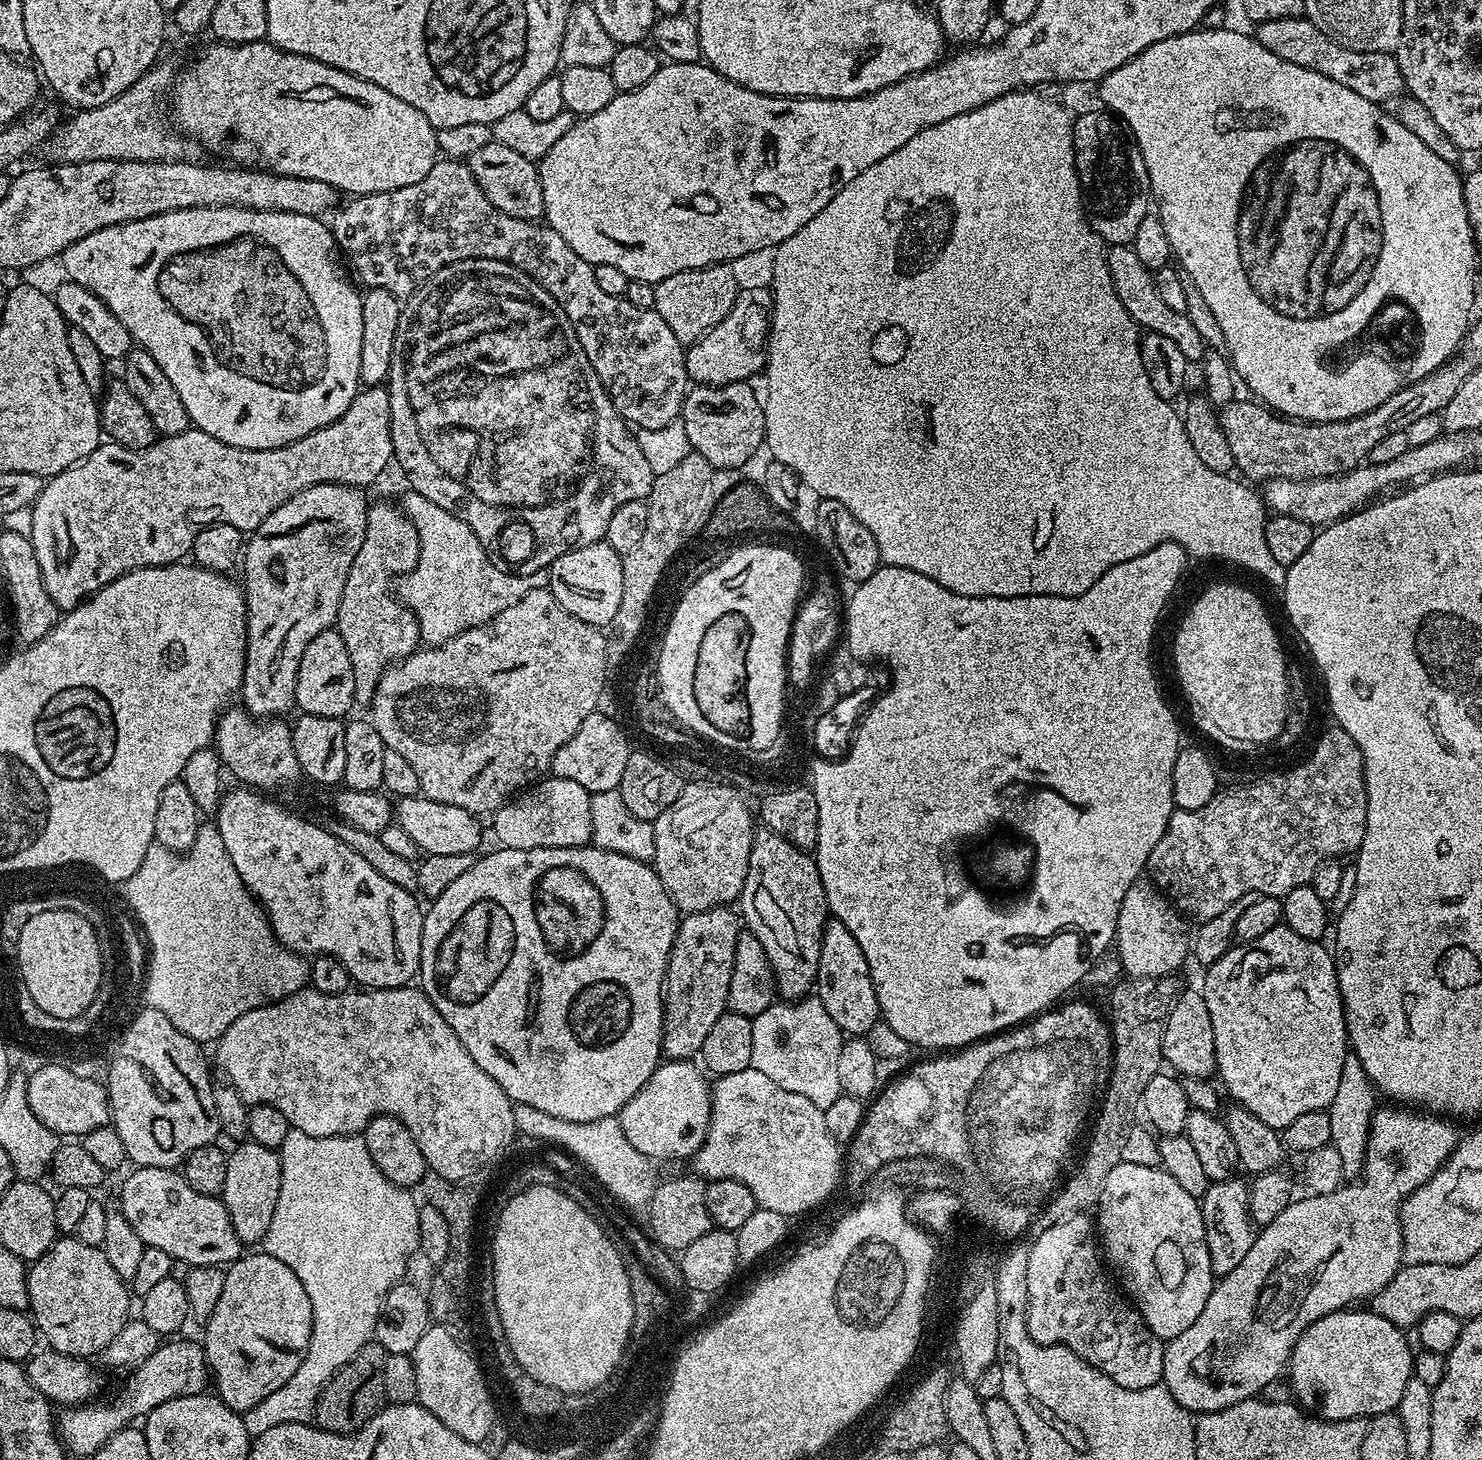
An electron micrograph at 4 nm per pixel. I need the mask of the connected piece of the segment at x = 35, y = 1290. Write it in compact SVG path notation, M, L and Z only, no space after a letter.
M61 1235L37 1260L31 1261L28 1273L28 1308L36 1325L36 1331L49 1349L77 1358L99 1357L101 1350L110 1346L130 1319L128 1296L130 1288L124 1279L110 1266L103 1247L86 1246L75 1235Z

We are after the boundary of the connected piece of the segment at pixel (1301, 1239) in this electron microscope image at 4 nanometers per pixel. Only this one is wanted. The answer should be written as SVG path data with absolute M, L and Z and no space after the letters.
M1388 1106L1392 1108L1377 1107L1372 1113L1372 1127L1368 1130L1368 1145L1364 1151L1364 1169L1360 1171L1357 1179L1345 1183L1334 1194L1322 1194L1321 1196L1305 1195L1305 1200L1293 1199L1292 1203L1274 1218L1274 1222L1263 1225L1256 1232L1256 1240L1250 1246L1250 1251L1246 1253L1246 1258L1230 1270L1230 1274L1219 1277L1215 1281L1210 1298L1206 1298L1206 1306L1202 1306L1202 1314L1194 1318L1194 1326L1189 1326L1187 1330L1182 1330L1178 1338L1167 1341L1164 1345L1164 1374L1162 1383L1170 1390L1170 1394L1188 1412L1199 1414L1202 1412L1217 1412L1226 1406L1234 1406L1243 1400L1250 1400L1261 1395L1260 1392L1267 1384L1272 1384L1287 1369L1289 1360L1292 1359L1292 1351L1298 1342L1298 1338L1318 1318L1322 1318L1331 1312L1338 1312L1347 1309L1349 1306L1356 1306L1359 1300L1367 1301L1376 1296L1385 1288L1388 1283L1398 1274L1398 1270L1405 1263L1404 1259L1404 1239L1402 1238L1402 1226L1400 1225L1400 1208L1404 1200L1414 1189L1422 1186L1434 1173L1442 1167L1445 1160L1450 1158L1450 1154L1460 1143L1461 1133L1456 1133L1456 1128L1451 1119L1440 1114L1425 1114L1420 1110L1409 1110L1404 1106Z

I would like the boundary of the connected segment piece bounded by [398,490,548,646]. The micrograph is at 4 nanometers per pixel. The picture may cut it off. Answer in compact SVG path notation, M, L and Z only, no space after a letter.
M411 490L405 492L402 507L410 518L410 522L414 522L414 530L418 530L420 553L418 562L412 567L412 571L399 581L398 596L416 615L416 621L420 627L420 638L425 645L445 644L450 638L471 628L490 624L498 613L506 610L506 606L514 606L514 602L518 602L518 598L522 598L526 594L530 594L530 590L548 587L547 571L531 572L528 576L503 572L488 557L488 552L482 546L482 542L478 542L474 530L470 530L470 526L466 526L466 522L462 522L462 518L442 510L442 506L434 506L434 502L430 502L430 498L422 498L422 494Z

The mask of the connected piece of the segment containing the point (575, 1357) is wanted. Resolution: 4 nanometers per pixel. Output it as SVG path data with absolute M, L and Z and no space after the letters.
M530 1184L517 1196L510 1197L509 1202L499 1209L500 1221L496 1224L496 1233L492 1236L492 1271L490 1277L493 1282L494 1298L496 1299L495 1315L500 1315L500 1328L508 1339L508 1348L511 1351L511 1359L516 1358L523 1361L519 1366L522 1372L528 1368L533 1376L540 1377L545 1383L554 1384L559 1388L579 1389L589 1388L596 1381L603 1380L609 1369L616 1362L620 1349L630 1344L628 1335L634 1332L634 1302L630 1294L630 1278L626 1274L624 1260L618 1256L614 1248L614 1242L604 1232L605 1225L599 1223L587 1212L585 1205L574 1201L563 1193L562 1189L550 1185Z

